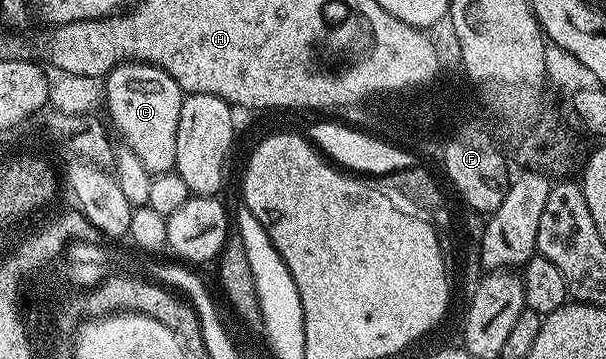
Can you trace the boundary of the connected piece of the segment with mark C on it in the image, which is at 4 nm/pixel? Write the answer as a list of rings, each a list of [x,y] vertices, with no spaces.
[[[122,61],[106,73],[103,80],[104,92],[113,93],[113,102],[109,105],[112,128],[125,136],[122,137],[124,144],[137,152],[151,175],[170,172],[175,166],[175,139],[183,100],[179,83],[175,83],[167,71],[148,65],[146,61]]]

